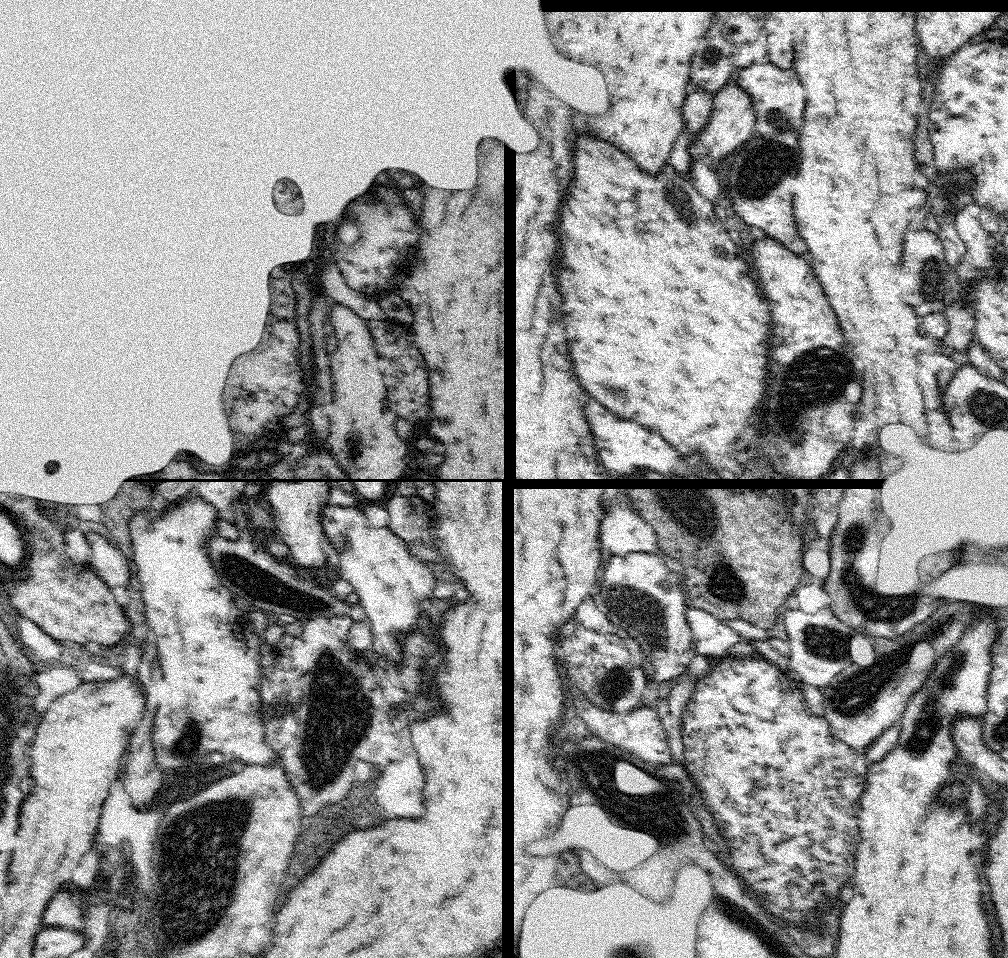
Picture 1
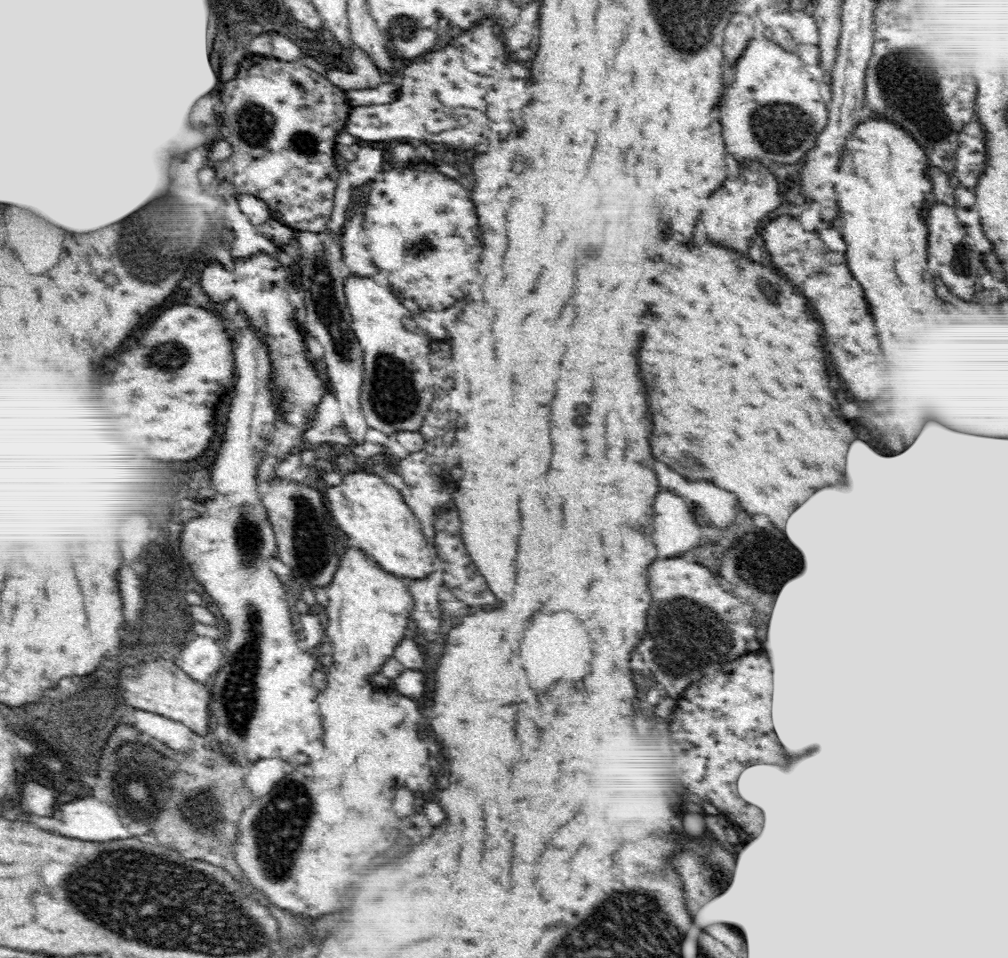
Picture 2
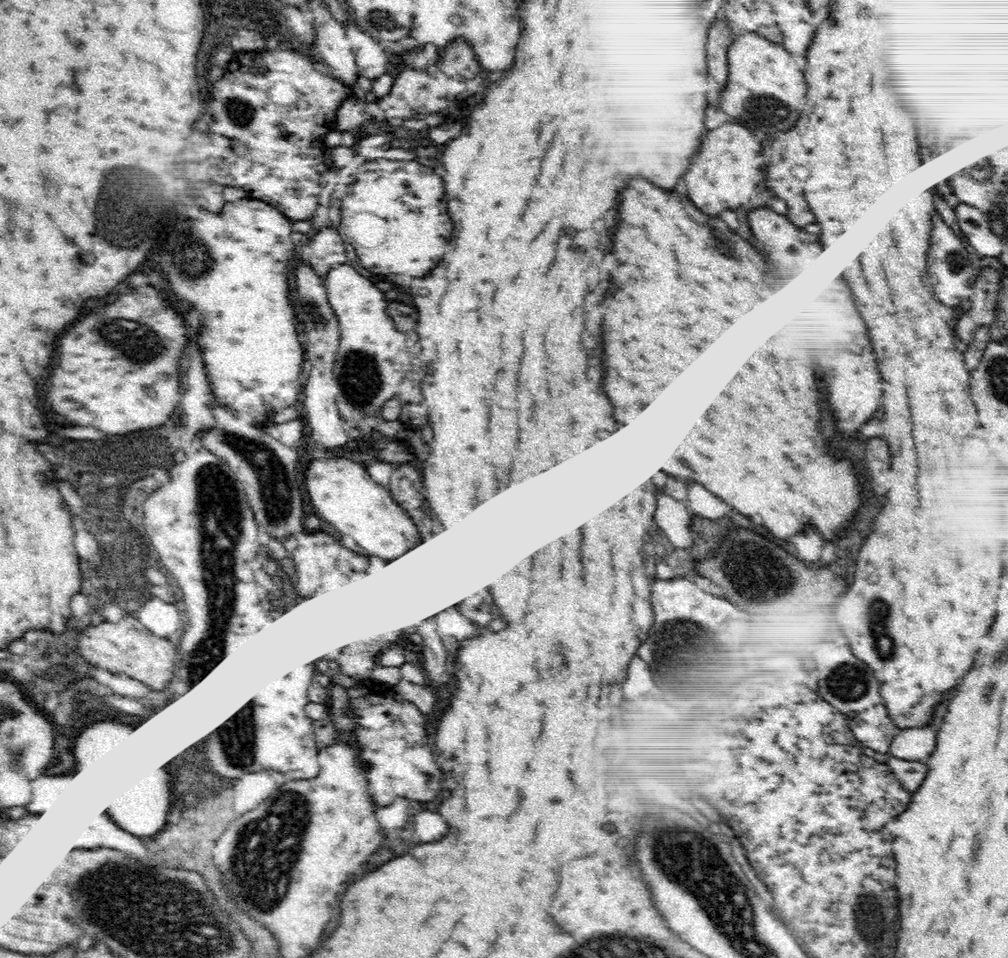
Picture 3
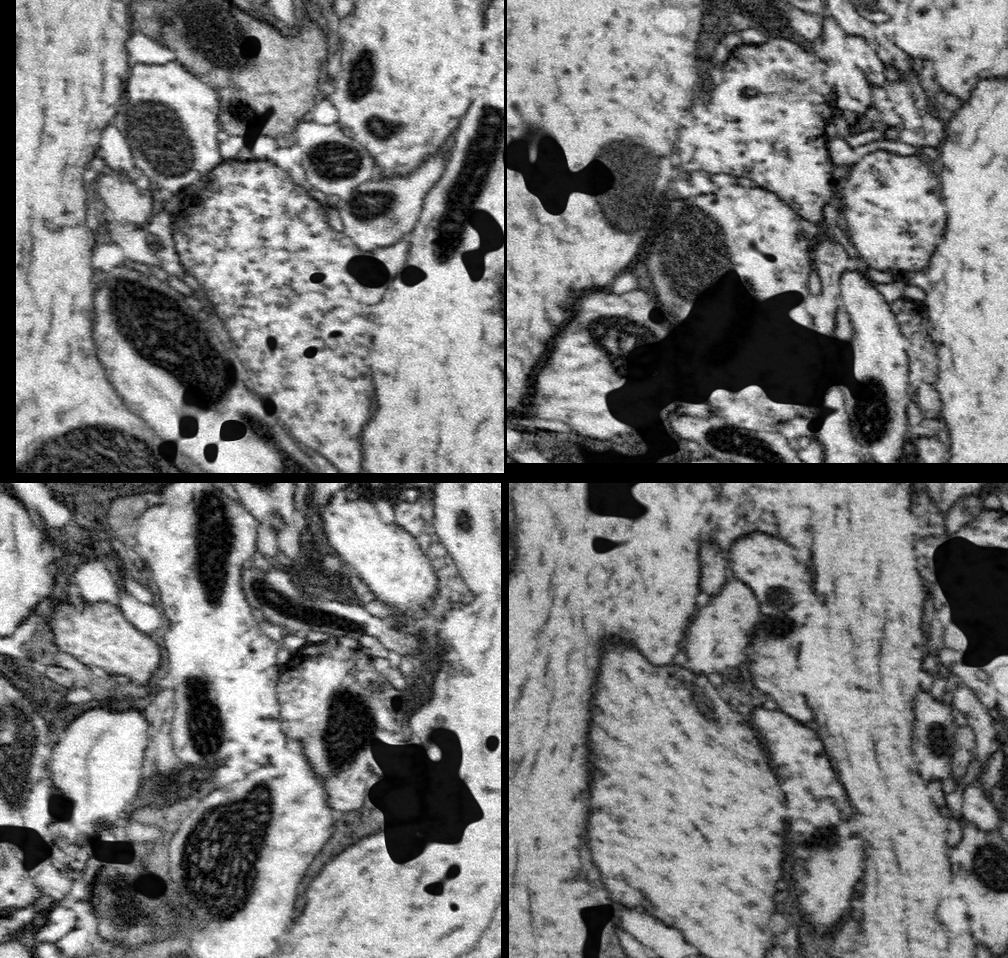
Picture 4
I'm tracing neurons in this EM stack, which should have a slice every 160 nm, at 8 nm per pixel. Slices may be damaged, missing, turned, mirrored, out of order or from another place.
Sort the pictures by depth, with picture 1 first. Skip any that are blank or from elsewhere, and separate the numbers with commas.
1, 4, 3, 2

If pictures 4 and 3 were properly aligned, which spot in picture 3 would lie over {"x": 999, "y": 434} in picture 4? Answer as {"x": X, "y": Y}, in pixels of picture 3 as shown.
{"x": 473, "y": 424}

